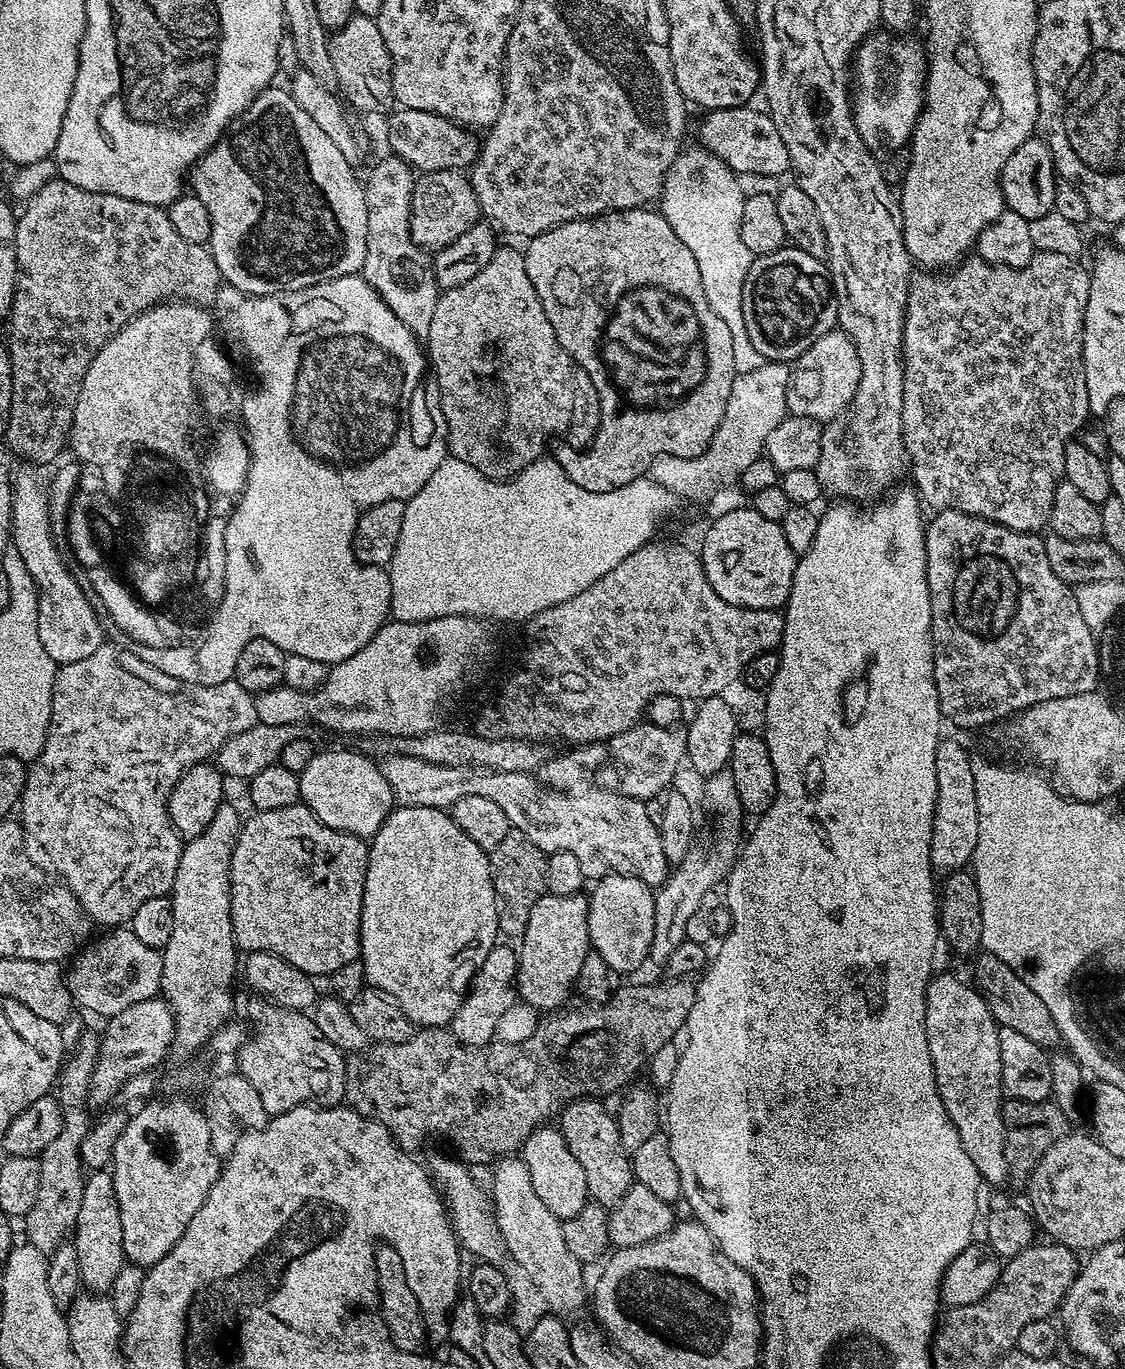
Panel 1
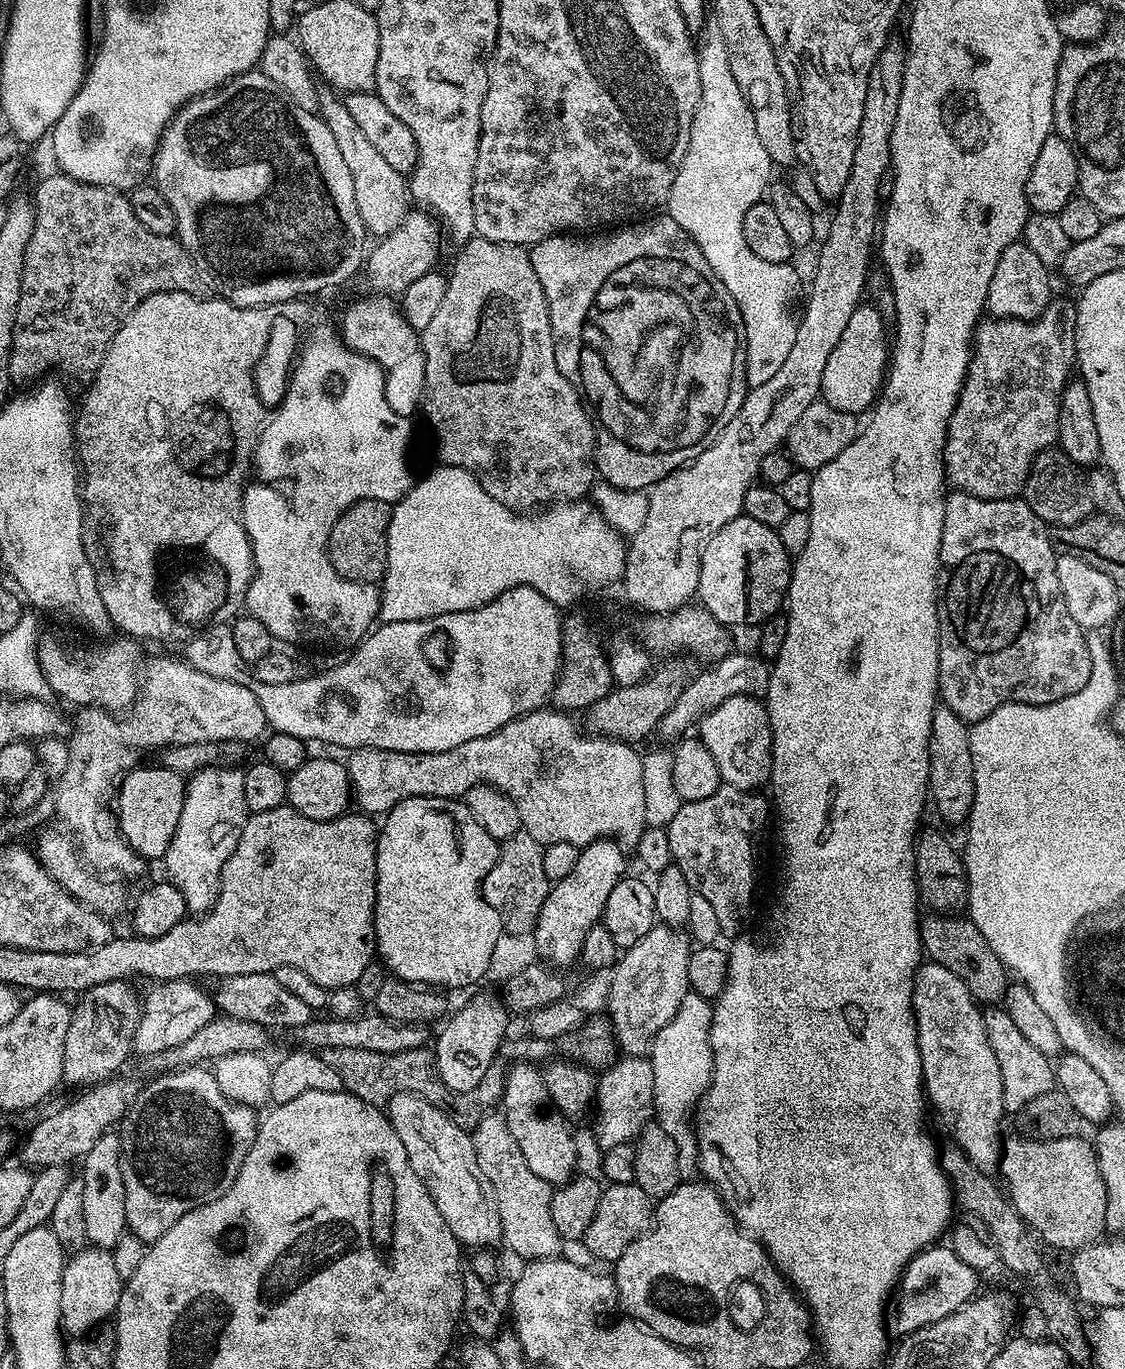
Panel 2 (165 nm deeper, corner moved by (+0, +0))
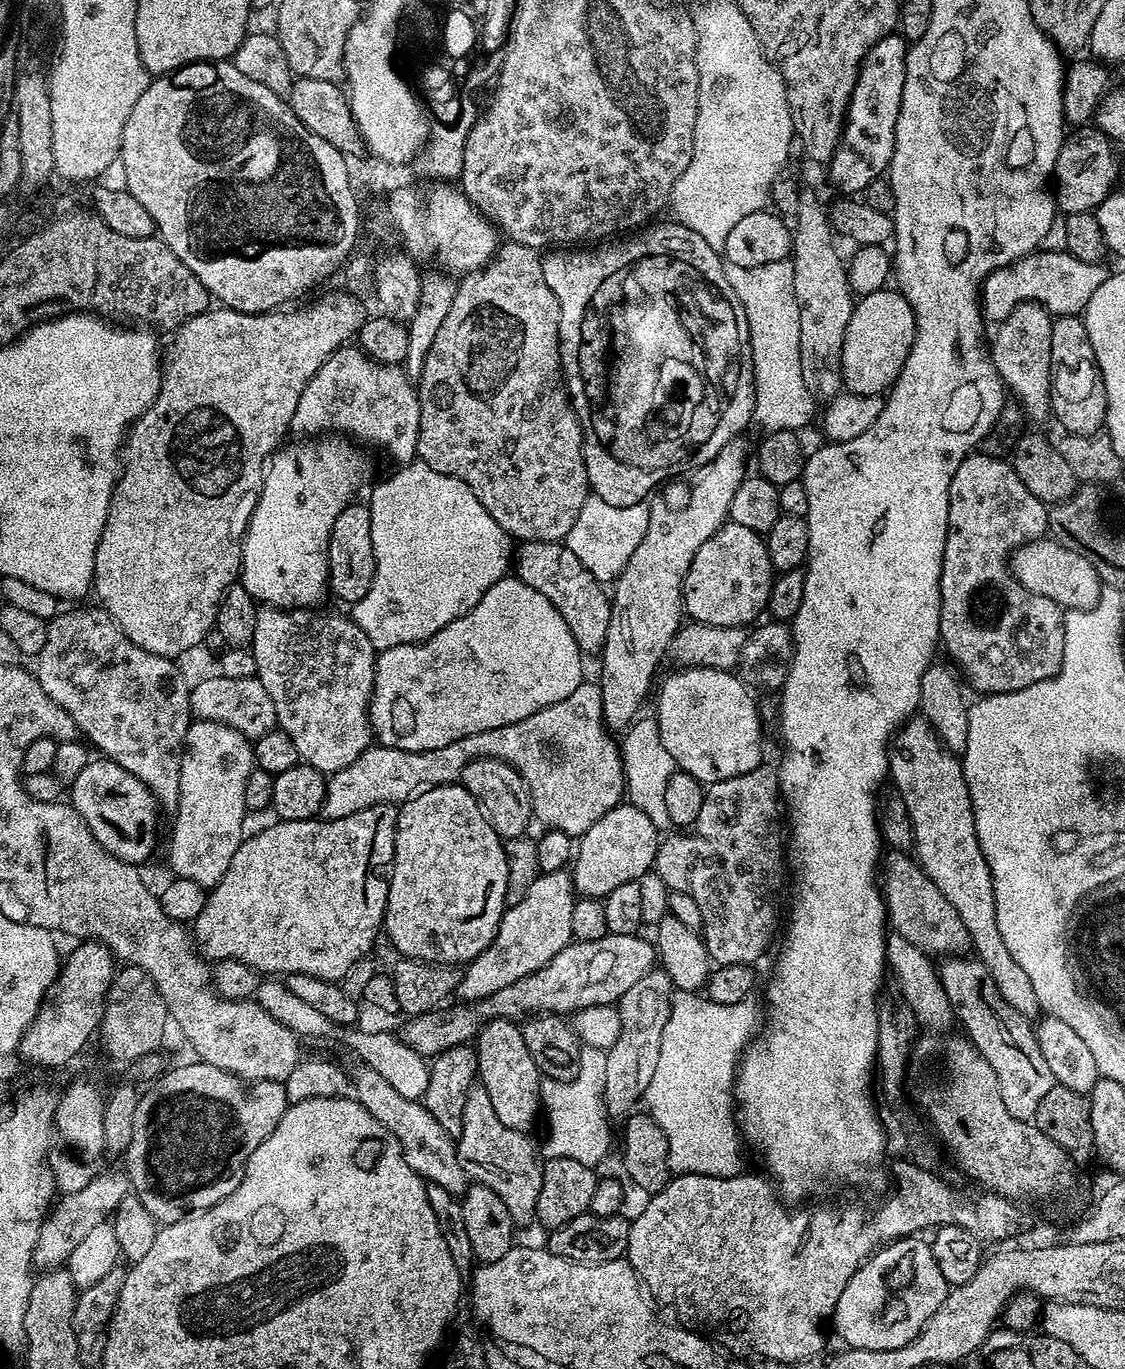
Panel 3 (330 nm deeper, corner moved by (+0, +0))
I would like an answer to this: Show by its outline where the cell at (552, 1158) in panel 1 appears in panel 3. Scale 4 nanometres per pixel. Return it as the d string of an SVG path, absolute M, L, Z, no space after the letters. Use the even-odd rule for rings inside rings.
M491 1020L475 1038L476 1071L479 1087L490 1094L490 1103L494 1105L494 1114L510 1130L531 1133L539 1117L541 1107L542 1074L526 1050L524 1034L519 1023L511 1020Z

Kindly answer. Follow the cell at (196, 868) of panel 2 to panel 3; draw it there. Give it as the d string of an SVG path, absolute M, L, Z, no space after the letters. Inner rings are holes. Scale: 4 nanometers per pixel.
M193 719L188 725L180 759L176 821L168 844L173 877L198 882L205 890L222 882L230 858L234 858L238 846L246 839L246 778L250 778L254 767L252 745L247 736L225 724Z

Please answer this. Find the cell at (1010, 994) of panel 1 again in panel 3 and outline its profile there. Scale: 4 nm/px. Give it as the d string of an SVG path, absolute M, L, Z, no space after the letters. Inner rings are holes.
M889 851L882 860L882 895L884 898L884 910L887 923L891 931L897 932L922 951L929 958L948 958L951 956L965 955L972 948L972 935L966 930L966 922L958 918L958 910L934 886L934 882L927 876L919 863L907 852Z

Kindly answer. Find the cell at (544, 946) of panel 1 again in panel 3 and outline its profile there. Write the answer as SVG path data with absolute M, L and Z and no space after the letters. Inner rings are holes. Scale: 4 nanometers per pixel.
M621 802L579 837L570 865L573 889L580 896L603 898L626 882L639 881L655 865L660 841L657 828L646 814L632 803Z

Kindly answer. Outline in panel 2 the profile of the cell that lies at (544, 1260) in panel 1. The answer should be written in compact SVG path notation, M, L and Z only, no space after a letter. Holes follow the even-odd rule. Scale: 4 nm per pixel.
M493 1110L476 1123L471 1133L474 1153L483 1173L490 1178L501 1215L502 1242L521 1260L555 1259L564 1247L564 1241L555 1229L551 1217L550 1198L553 1187L531 1170L523 1157L518 1142L510 1133L510 1128L499 1111Z

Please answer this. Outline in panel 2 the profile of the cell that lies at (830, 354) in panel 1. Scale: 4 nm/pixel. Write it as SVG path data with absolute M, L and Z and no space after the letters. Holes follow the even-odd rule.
M861 302L854 310L838 346L826 361L826 370L822 370L820 396L823 403L834 406L834 410L853 414L867 413L875 405L886 379L890 363L890 328L884 325L884 316L869 302Z

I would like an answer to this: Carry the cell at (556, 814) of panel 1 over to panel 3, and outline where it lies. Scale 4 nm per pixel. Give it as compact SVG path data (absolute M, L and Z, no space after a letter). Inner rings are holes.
M583 682L568 698L530 714L528 718L522 718L512 725L470 734L461 740L450 742L448 746L442 746L441 749L407 752L383 746L368 748L358 754L358 758L354 758L350 766L327 777L322 816L326 820L337 820L350 814L358 814L358 810L366 810L375 804L405 804L418 794L426 794L426 790L457 783L462 770L471 760L489 756L504 760L511 768L518 770L524 785L528 787L533 817L537 821L541 820L545 829L562 830L573 838L579 838L586 830L590 830L590 826L594 826L594 822L598 822L598 818L614 810L614 806L618 806L626 796L621 745L616 740L612 741L611 735L613 733L604 722L599 683Z

